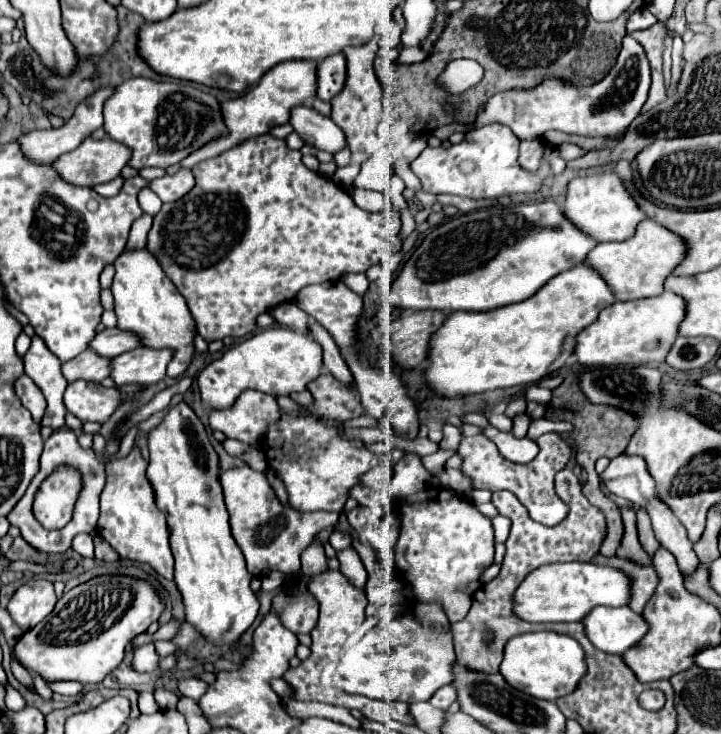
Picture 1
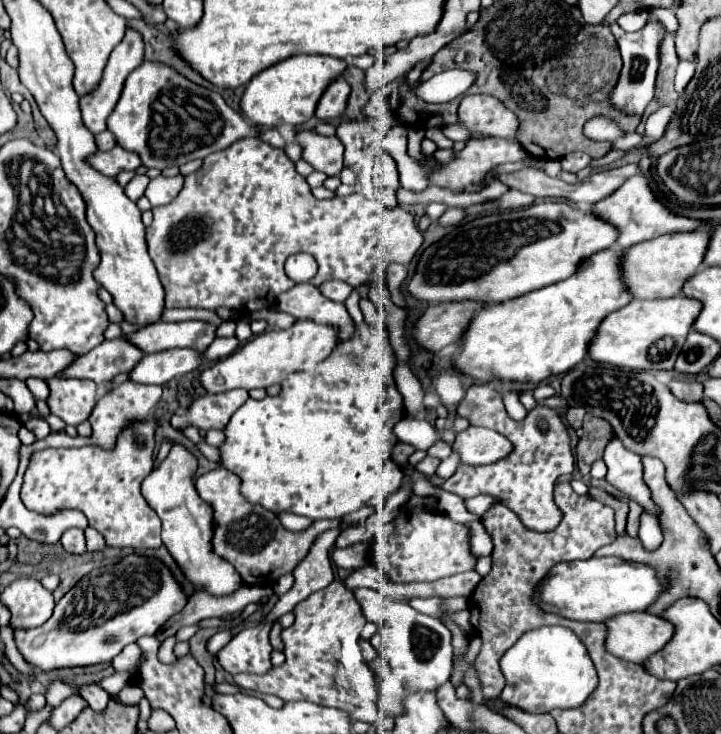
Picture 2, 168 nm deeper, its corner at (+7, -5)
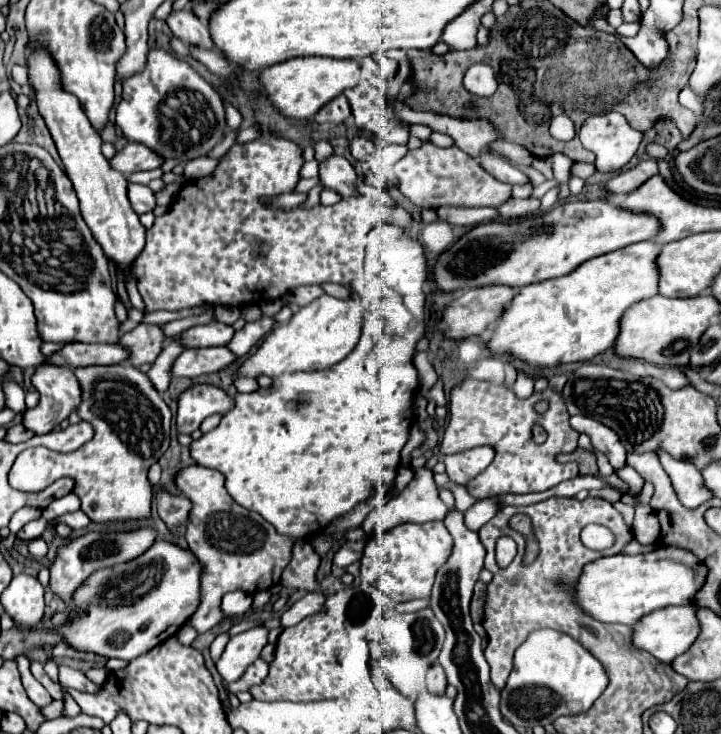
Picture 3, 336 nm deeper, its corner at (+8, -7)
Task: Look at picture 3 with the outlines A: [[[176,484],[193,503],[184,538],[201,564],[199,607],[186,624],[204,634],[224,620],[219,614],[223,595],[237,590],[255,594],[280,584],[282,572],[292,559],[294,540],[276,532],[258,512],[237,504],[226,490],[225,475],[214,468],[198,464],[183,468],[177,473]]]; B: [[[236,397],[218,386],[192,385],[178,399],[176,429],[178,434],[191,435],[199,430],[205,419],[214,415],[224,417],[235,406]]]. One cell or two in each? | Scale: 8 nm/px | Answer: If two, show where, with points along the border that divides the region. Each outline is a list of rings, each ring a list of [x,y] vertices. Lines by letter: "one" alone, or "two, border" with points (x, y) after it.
A: one
B: one

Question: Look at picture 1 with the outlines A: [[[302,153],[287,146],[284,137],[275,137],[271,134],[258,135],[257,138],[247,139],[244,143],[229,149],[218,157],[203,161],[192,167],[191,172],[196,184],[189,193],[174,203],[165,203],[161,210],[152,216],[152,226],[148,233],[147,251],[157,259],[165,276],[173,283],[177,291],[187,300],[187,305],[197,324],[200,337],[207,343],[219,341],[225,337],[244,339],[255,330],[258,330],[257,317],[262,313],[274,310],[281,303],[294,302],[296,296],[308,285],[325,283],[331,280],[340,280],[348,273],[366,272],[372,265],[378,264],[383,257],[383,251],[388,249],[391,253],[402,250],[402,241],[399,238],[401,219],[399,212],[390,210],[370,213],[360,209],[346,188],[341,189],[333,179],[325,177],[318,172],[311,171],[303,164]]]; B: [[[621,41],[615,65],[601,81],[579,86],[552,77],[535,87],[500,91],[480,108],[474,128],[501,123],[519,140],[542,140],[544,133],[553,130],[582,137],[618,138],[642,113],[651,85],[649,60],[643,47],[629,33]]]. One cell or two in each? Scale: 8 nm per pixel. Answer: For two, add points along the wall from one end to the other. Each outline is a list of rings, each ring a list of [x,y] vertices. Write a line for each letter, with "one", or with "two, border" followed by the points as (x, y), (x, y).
A: one
B: one

